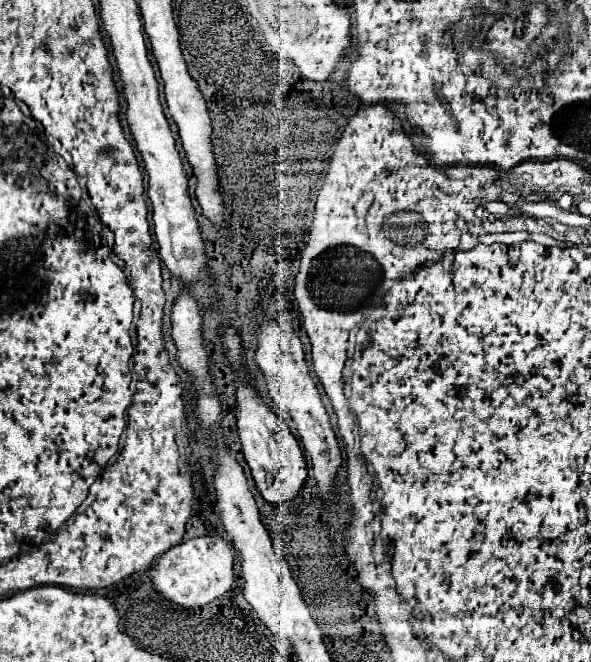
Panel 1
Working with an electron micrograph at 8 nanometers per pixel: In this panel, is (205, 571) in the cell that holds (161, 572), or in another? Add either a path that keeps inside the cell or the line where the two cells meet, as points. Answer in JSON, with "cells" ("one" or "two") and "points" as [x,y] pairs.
{"cells":"one","points":[[190,578]]}

